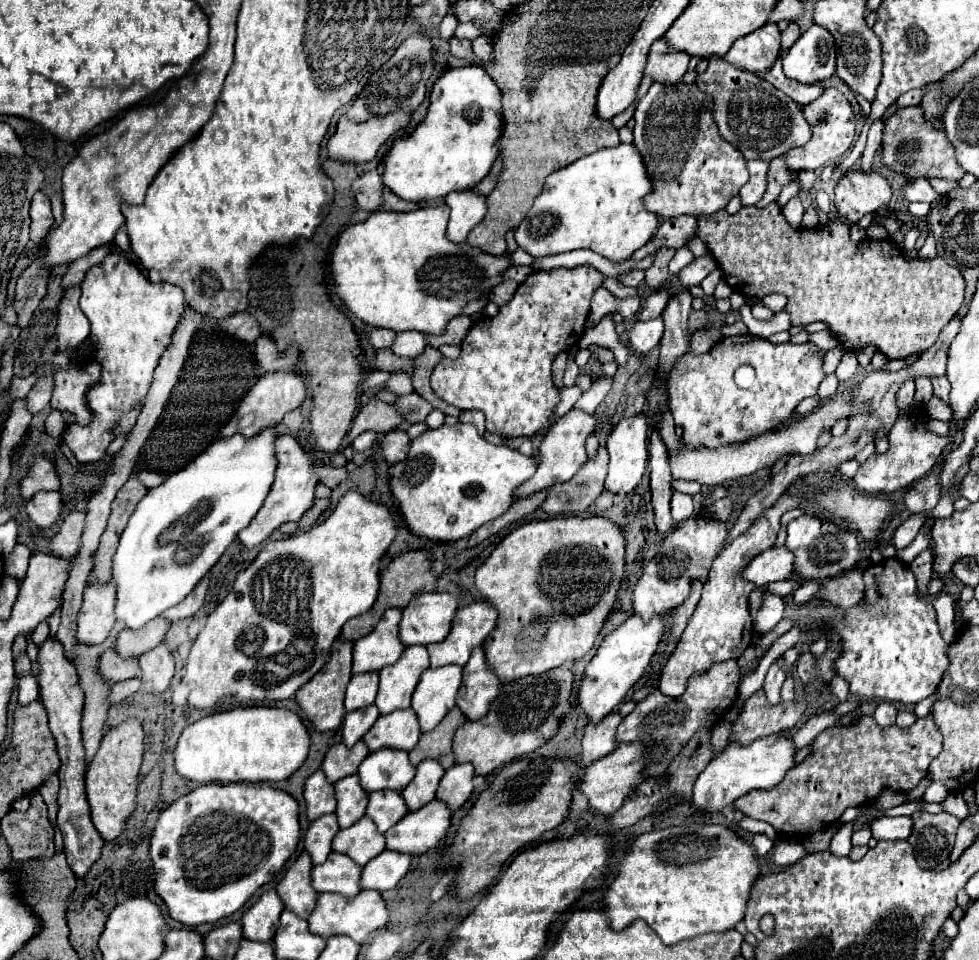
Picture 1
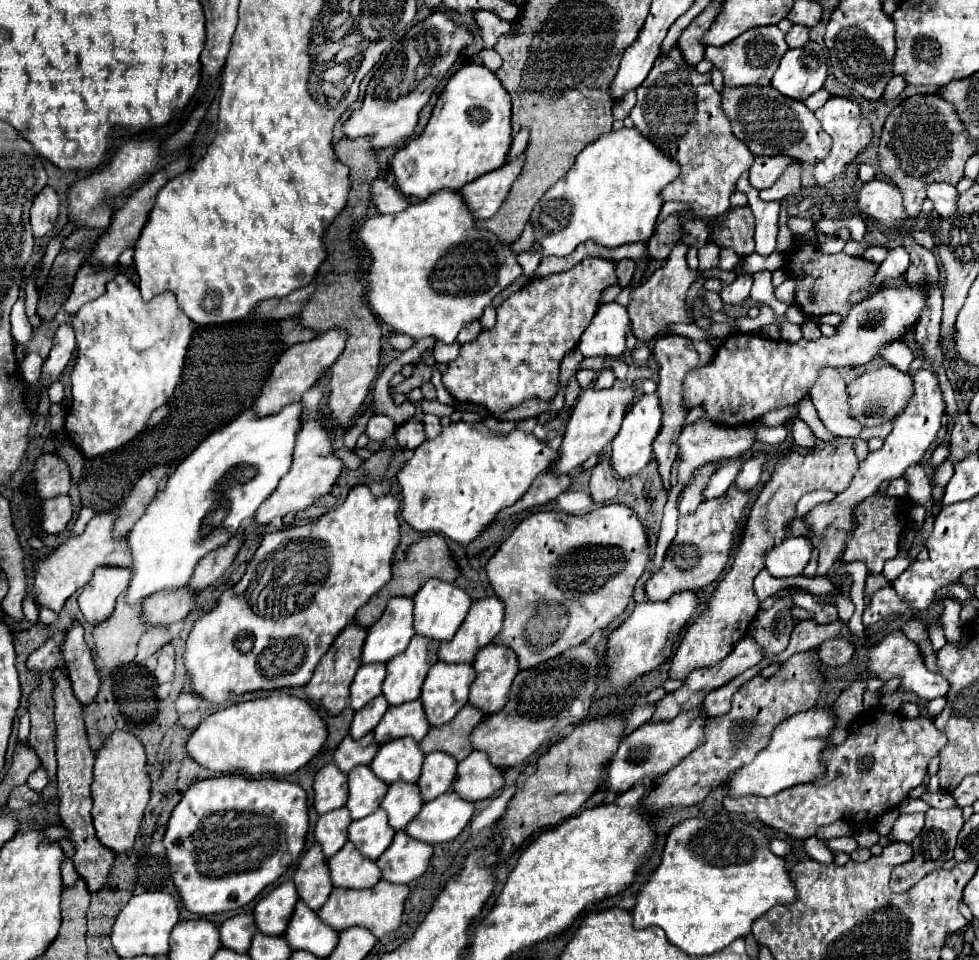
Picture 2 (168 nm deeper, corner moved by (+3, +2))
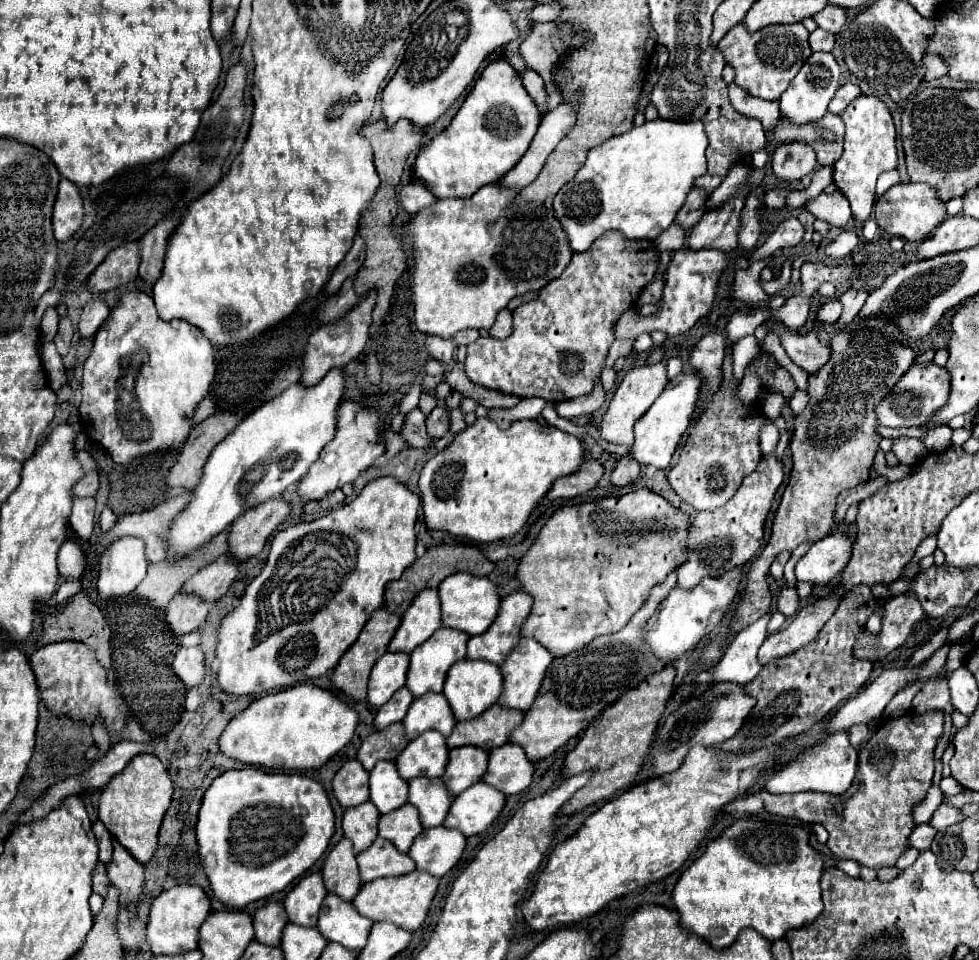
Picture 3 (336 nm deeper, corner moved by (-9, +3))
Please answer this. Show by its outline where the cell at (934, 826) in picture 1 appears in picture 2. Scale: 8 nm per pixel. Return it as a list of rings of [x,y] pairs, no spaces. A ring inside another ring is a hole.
[[[929,808],[925,812],[925,826],[923,830],[915,836],[915,840],[911,842],[915,856],[909,864],[897,866],[891,874],[891,890],[893,892],[905,892],[909,890],[913,884],[917,884],[925,874],[933,872],[935,868],[939,868],[945,860],[953,858],[953,848],[957,842],[957,834],[963,826],[963,816],[961,816],[961,808],[951,808],[951,810],[937,810],[937,808]]]

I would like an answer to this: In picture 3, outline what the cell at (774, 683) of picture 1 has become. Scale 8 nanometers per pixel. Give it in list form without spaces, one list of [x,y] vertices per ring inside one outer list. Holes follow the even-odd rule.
[[[783,583],[781,593],[779,593],[779,599],[777,599],[777,609],[785,617],[793,617],[797,613],[797,607],[799,607],[799,597],[797,597],[795,587],[791,583]]]

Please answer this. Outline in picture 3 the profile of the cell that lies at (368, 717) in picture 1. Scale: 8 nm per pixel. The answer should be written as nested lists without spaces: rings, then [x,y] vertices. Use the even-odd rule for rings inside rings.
[[[401,687],[383,707],[379,707],[379,711],[375,715],[375,729],[381,731],[391,723],[403,721],[411,701],[413,701],[413,693],[407,687]]]

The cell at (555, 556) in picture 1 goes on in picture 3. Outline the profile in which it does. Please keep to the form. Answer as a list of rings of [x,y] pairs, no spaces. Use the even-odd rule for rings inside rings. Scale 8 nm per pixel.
[[[637,489],[621,497],[605,497],[601,501],[555,511],[519,563],[517,577],[523,589],[535,597],[531,617],[527,617],[521,637],[541,641],[555,657],[563,657],[585,647],[599,635],[623,629],[623,625],[629,623],[629,619],[649,599],[649,591],[657,583],[663,583],[665,577],[687,559],[689,527],[689,515],[675,509],[667,499],[651,489]],[[595,523],[607,523],[609,533],[601,535]],[[631,523],[647,523],[647,535],[631,531]]]

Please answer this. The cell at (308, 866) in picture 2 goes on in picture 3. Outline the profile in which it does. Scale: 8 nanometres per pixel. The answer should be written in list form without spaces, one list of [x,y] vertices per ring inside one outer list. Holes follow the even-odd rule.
[[[341,839],[331,849],[323,867],[323,879],[327,891],[345,897],[345,901],[351,901],[357,895],[363,881],[359,877],[359,867],[355,861],[351,839]]]

